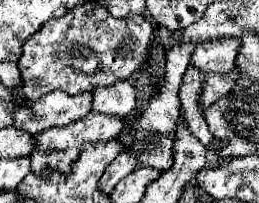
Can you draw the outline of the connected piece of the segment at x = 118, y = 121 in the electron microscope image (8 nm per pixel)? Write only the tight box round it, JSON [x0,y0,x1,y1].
[30,113,124,175]

